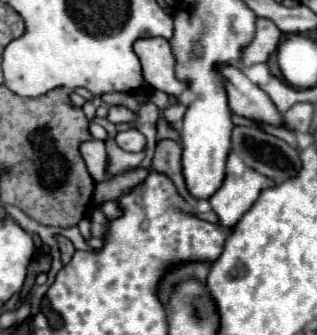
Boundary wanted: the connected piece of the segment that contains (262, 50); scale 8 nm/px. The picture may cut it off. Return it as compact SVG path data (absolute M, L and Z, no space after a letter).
M257 19L257 31L249 45L241 51L241 63L251 67L255 63L265 63L269 55L277 49L281 39L281 31L269 19Z

